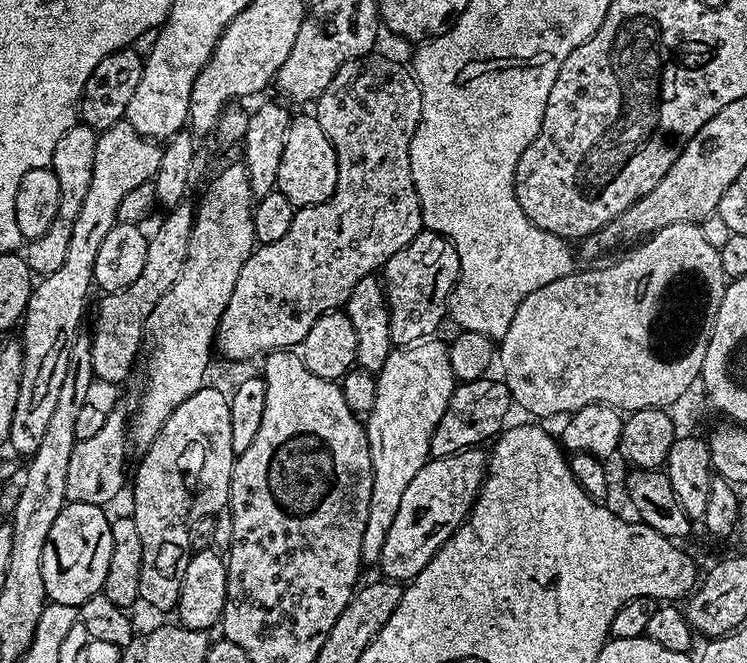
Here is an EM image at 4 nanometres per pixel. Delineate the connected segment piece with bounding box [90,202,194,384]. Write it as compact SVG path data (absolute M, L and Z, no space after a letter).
M188 202L171 209L165 215L168 217L148 236L146 263L142 265L142 274L138 274L138 278L134 278L134 282L130 282L130 286L117 292L103 293L99 297L101 300L96 304L96 321L93 322L92 329L90 329L92 362L97 381L105 380L108 384L120 384L131 374L135 364L137 367L138 357L141 355L142 345L146 340L146 322L150 318L150 314L154 314L154 306L158 306L158 302L162 302L162 294L166 294L166 290L170 290L170 286L174 286L174 282L178 282L178 274L182 274L182 266L186 262L186 250L190 250L193 215L193 205Z

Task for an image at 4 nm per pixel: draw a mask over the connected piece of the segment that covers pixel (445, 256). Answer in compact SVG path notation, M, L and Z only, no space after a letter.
M421 230L394 258L385 262L382 283L390 310L393 345L419 344L439 333L436 331L448 316L448 300L459 276L458 250L446 237L427 230Z

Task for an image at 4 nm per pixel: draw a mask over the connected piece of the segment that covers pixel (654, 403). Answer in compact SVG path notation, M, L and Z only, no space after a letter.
M699 223L671 224L662 230L652 233L643 242L637 243L629 256L621 258L617 264L608 264L605 268L592 268L589 272L574 270L566 278L558 278L558 282L549 282L522 298L522 306L514 310L514 318L510 322L510 330L498 341L498 368L502 373L504 385L510 390L512 403L518 408L534 415L531 417L543 420L548 416L568 416L578 411L582 406L592 404L606 404L619 408L622 412L633 412L646 408L668 408L676 404L676 399L685 393L686 386L694 378L700 377L702 362L706 358L706 348L709 346L710 334L713 332L714 318L718 314L727 288L727 276L722 270L720 249L708 241L708 236L703 232Z

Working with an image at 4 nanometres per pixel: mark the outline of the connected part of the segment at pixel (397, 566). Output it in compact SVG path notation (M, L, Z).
M483 447L467 448L458 454L437 456L414 474L406 494L402 494L402 503L398 514L390 525L390 534L382 545L379 571L389 580L407 582L427 566L436 551L455 534L460 523L468 517L468 511L476 500L480 488L484 485L484 473L488 466L488 456Z

